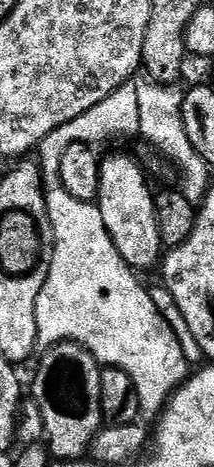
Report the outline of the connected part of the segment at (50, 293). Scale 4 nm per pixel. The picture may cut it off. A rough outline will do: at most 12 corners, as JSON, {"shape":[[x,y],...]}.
{"shape":[[137,81],[39,146],[55,235],[37,344],[79,343],[160,418],[185,345],[59,175],[84,133],[140,134]]}

